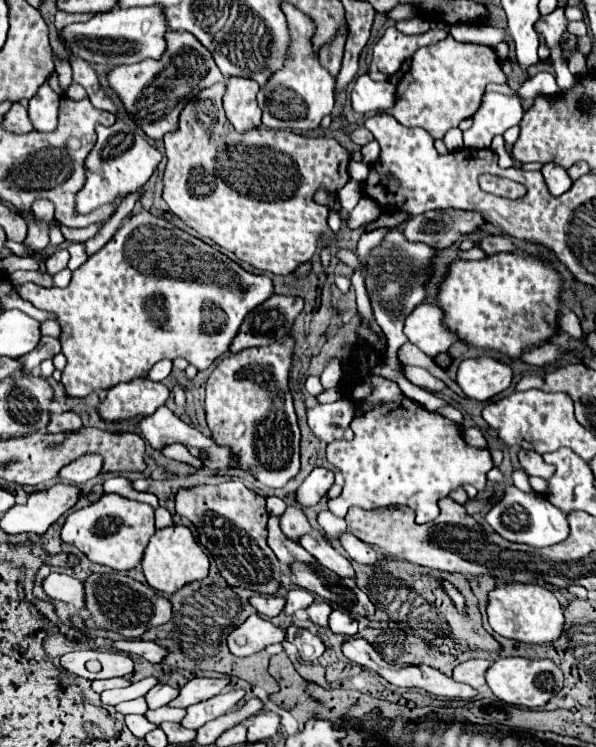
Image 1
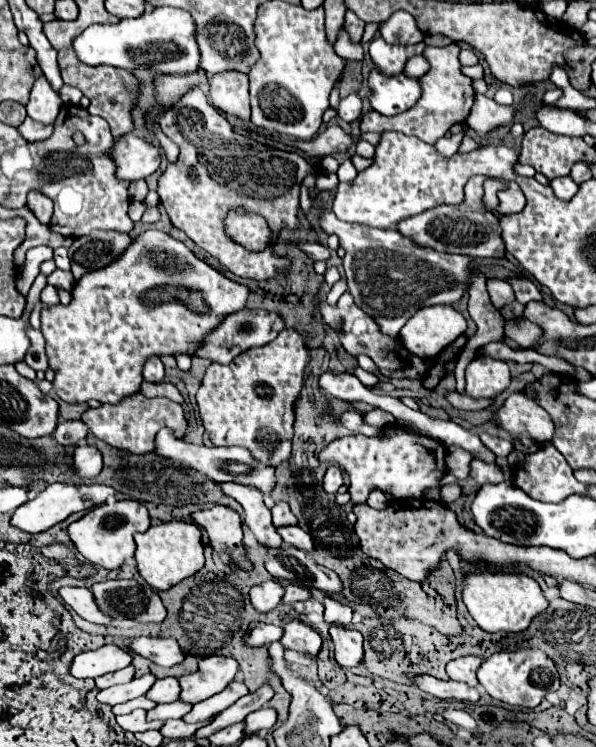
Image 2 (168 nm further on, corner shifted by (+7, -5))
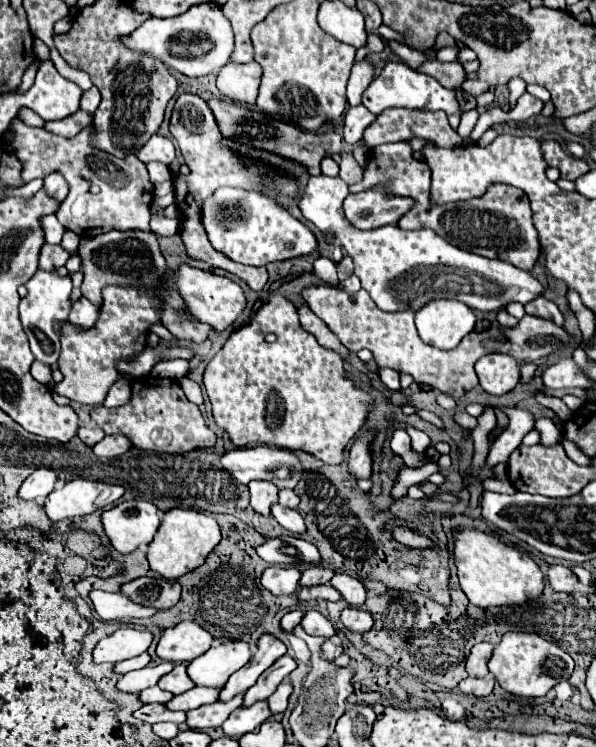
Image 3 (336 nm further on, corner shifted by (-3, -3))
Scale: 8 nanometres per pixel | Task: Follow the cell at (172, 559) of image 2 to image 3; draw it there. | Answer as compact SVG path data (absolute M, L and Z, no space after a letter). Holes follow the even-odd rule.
M173 507L165 513L153 541L147 549L147 559L153 571L157 571L165 579L179 579L183 573L189 573L191 569L203 565L207 559L207 553L215 549L215 545L221 541L221 527L213 515L195 511L195 509L181 509Z

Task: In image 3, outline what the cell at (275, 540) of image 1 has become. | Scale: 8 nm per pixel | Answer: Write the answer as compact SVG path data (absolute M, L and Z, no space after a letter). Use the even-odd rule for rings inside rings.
M251 481L251 507L261 515L271 515L271 503L277 501L277 487L271 481Z

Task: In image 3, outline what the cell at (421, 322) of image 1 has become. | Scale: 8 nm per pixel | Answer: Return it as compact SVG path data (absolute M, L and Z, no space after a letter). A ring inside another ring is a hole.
M433 299L415 315L419 337L437 349L453 349L473 331L475 313L457 299Z

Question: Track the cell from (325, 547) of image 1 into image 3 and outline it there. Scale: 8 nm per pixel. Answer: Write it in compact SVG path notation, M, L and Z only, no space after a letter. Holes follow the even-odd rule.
M275 503L273 509L271 509L271 515L273 515L287 531L291 531L291 533L303 533L303 531L305 531L303 517L301 517L295 509L287 509L287 507Z

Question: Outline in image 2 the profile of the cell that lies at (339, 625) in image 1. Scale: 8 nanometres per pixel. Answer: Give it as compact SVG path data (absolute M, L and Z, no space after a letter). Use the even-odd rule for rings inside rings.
M325 597L323 601L325 605L325 621L329 625L343 625L347 627L351 623L351 617L353 617L353 611L349 605L333 599L333 597Z

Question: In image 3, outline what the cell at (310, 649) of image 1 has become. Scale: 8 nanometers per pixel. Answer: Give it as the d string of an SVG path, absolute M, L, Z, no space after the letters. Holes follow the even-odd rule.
M307 611L301 625L307 629L307 633L311 635L321 635L321 637L333 637L337 633L335 623L329 621L325 615L321 615L319 611Z

